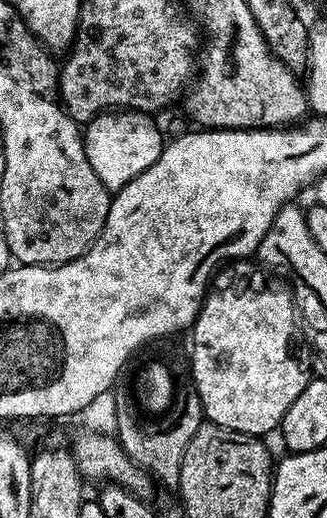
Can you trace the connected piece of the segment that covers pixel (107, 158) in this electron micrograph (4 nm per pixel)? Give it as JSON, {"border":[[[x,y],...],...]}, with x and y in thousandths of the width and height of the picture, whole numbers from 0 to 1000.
{"border":[[[349,208],[297,222],[257,245],[260,299],[278,324],[291,324],[291,340],[303,340],[303,347],[333,369],[373,367],[401,347],[413,347],[413,340],[450,332],[450,324],[462,324],[462,317],[474,317],[474,309],[486,309],[498,272],[492,274],[492,259],[480,253],[477,239],[456,228],[465,226],[453,218],[422,216],[404,208]]]}

